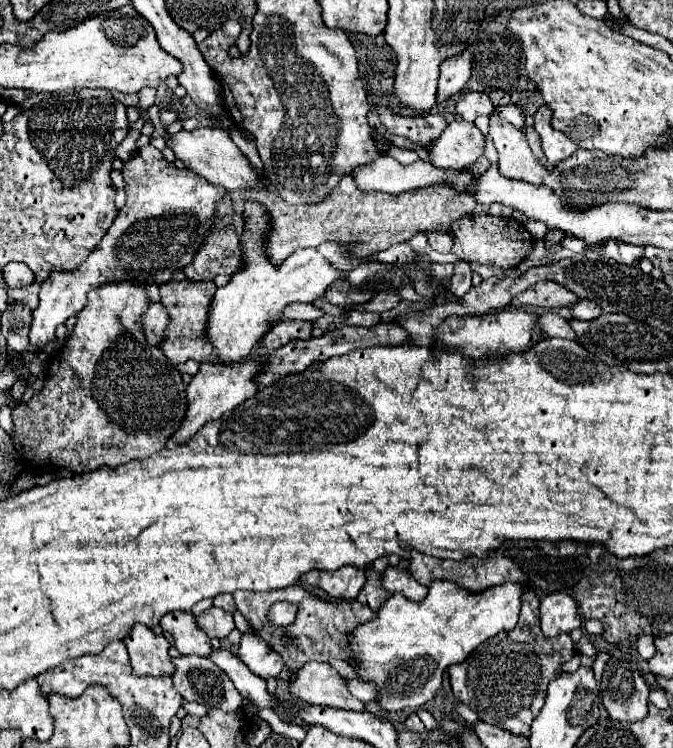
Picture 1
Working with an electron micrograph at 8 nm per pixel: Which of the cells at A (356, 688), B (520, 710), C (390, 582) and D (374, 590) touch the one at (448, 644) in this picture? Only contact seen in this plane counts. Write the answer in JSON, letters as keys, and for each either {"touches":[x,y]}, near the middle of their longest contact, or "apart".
{"A":{"touches":[372,683]},"B":{"touches":[495,635]},"C":{"touches":[411,599]},"D":{"touches":[382,604]}}

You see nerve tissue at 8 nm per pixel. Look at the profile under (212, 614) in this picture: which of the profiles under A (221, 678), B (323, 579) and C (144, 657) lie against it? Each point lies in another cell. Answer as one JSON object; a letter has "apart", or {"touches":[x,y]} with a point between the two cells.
{"A":"apart","B":"apart","C":"apart"}

